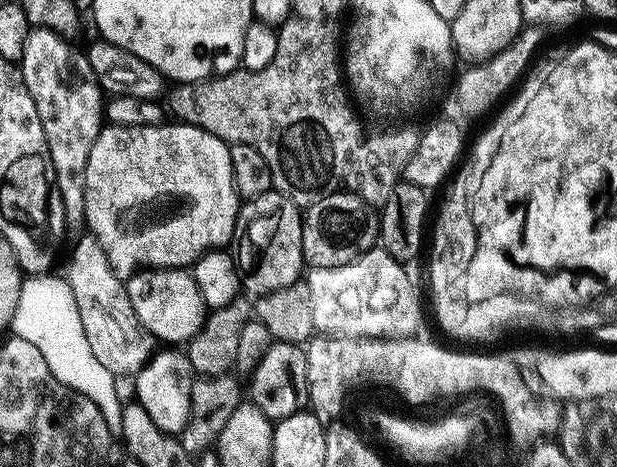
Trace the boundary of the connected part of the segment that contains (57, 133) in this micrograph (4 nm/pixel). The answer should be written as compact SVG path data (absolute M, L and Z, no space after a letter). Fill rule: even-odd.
M33 28L23 46L23 58L19 67L23 74L23 82L35 102L35 110L39 110L39 122L43 122L43 134L47 138L53 168L57 171L57 188L61 192L65 207L65 223L72 229L85 224L85 167L91 154L91 146L95 146L95 138L103 127L103 88L97 83L91 70L88 55L82 49L80 52L79 49L72 48L69 43L70 41L58 32L46 28Z

